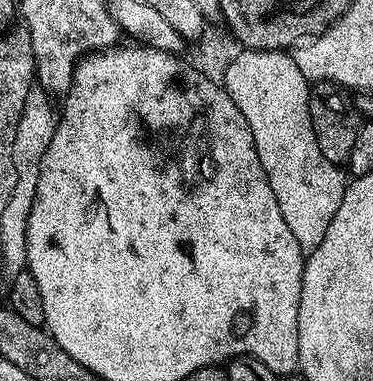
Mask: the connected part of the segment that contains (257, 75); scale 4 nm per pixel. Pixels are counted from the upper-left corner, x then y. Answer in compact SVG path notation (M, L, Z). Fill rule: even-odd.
M243 48L240 56L228 65L224 85L228 96L232 96L240 112L244 112L244 120L248 120L248 128L252 128L252 140L256 144L260 164L268 176L268 184L272 184L272 192L276 192L276 204L280 204L284 224L288 224L292 236L296 236L303 251L315 250L320 240L324 240L324 234L332 224L332 216L336 216L336 208L340 208L344 200L348 178L343 167L329 162L324 152L320 152L320 144L316 144L316 132L312 128L310 115L311 83L304 76L304 72L296 68L296 60L286 50Z

